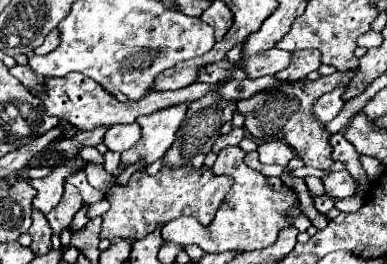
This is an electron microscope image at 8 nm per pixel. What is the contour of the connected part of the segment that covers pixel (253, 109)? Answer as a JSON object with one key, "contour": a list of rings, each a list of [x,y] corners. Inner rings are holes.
{"contour":[[[357,70],[353,72],[335,72],[331,76],[321,76],[319,80],[315,82],[309,82],[309,80],[299,80],[299,82],[293,82],[293,84],[283,84],[279,88],[273,88],[269,92],[261,92],[261,94],[255,94],[253,98],[249,100],[239,100],[237,102],[237,112],[241,112],[245,116],[245,130],[247,130],[247,136],[251,138],[257,138],[257,140],[271,140],[271,138],[281,138],[285,140],[291,148],[295,148],[297,156],[303,160],[305,166],[313,166],[313,168],[331,168],[333,166],[333,158],[331,158],[331,144],[329,144],[329,132],[325,130],[323,124],[311,120],[311,106],[313,106],[313,100],[317,100],[319,96],[323,96],[325,92],[331,92],[335,90],[339,84],[347,86],[351,76],[355,74]],[[275,122],[281,122],[279,128],[275,128]]]}

